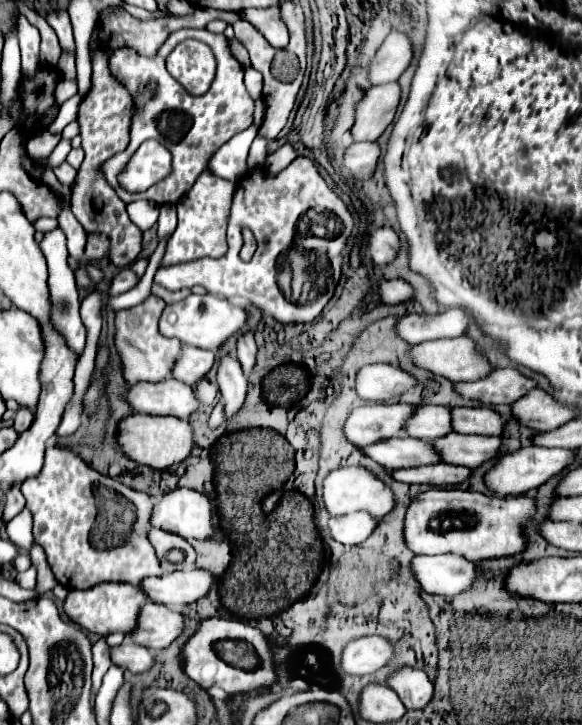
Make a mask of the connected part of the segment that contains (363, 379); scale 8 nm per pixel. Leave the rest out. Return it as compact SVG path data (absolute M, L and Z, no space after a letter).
M372 363L360 369L356 391L366 401L388 401L400 397L418 385L416 375L390 363Z

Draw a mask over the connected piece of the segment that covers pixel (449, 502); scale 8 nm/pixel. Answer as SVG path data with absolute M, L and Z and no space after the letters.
M432 487L408 507L404 537L416 555L440 555L458 551L468 559L508 557L526 551L526 529L534 523L536 507L536 497L530 495L498 497L456 487Z

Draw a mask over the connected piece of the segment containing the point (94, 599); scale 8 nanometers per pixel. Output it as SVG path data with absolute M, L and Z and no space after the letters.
M100 583L92 589L86 589L86 591L72 589L64 601L64 611L72 621L76 621L86 631L92 631L98 635L110 635L116 631L122 635L126 635L126 633L130 635L132 631L138 629L140 609L146 601L148 601L148 595L144 593L144 589L140 589L136 585Z

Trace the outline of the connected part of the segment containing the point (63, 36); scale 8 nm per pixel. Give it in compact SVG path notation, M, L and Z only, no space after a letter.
M52 9L46 17L46 21L52 25L52 29L56 31L58 39L60 39L60 47L68 53L76 53L76 45L74 45L74 37L72 37L72 27L70 27L70 19L66 11L60 9Z

